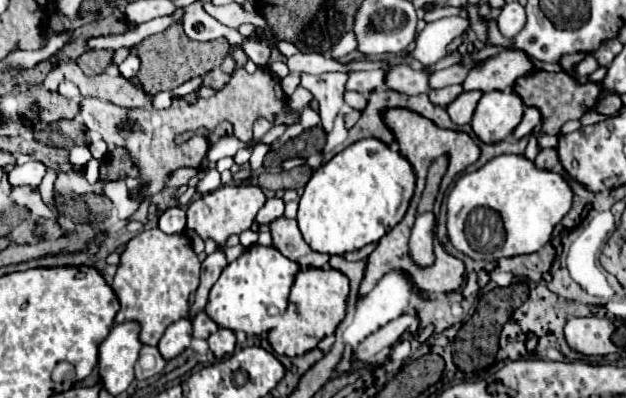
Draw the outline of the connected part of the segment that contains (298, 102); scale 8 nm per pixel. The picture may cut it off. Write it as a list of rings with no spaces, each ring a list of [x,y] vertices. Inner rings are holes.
[[[297,86],[297,90],[295,90],[295,92],[291,94],[291,98],[289,98],[289,106],[301,112],[305,106],[309,106],[311,98],[313,98],[313,96],[311,96],[309,90],[305,90],[303,86]]]

